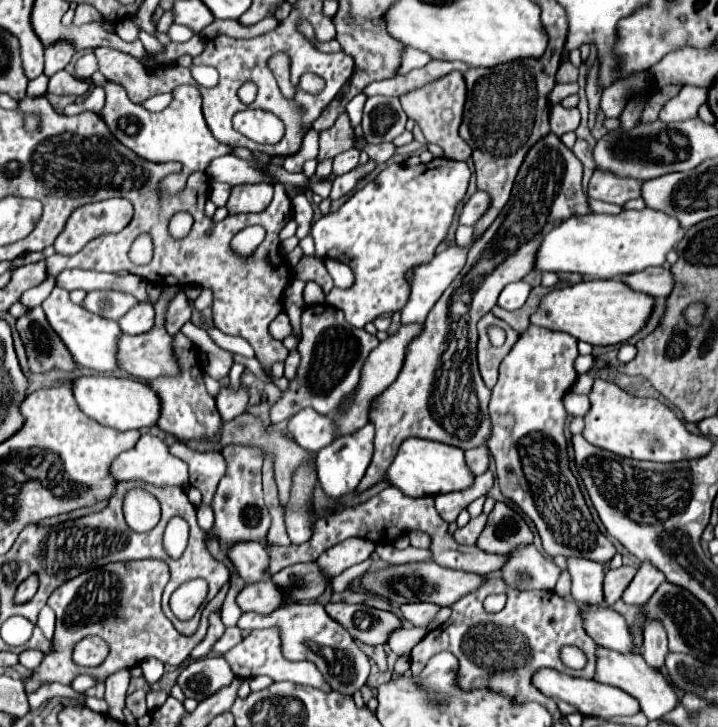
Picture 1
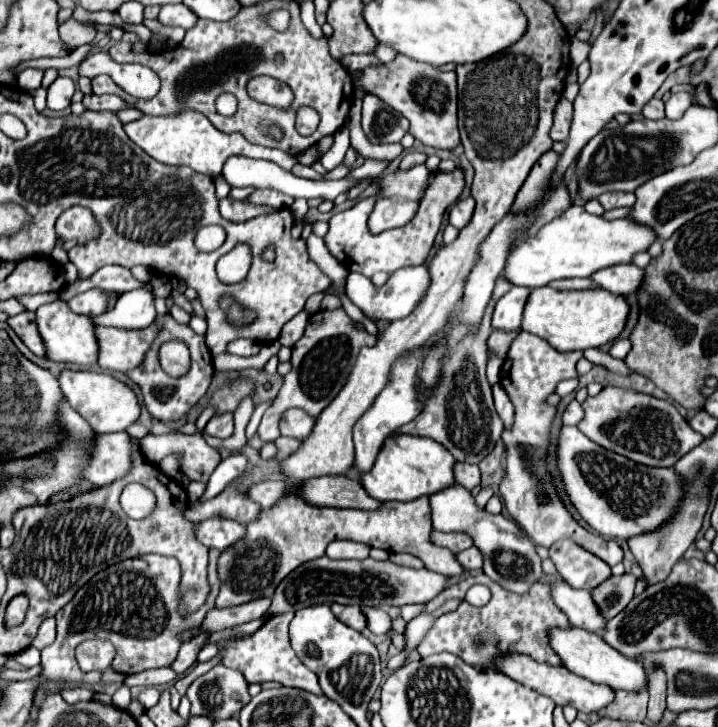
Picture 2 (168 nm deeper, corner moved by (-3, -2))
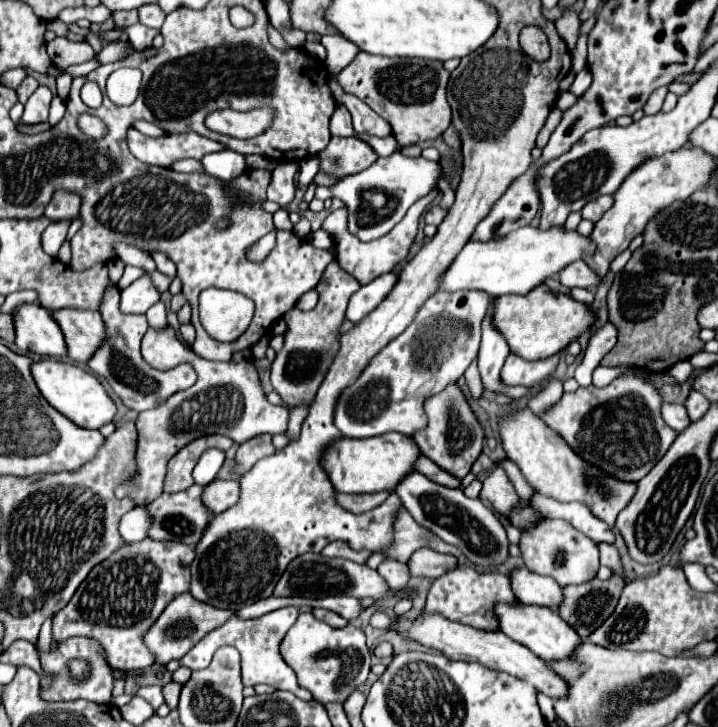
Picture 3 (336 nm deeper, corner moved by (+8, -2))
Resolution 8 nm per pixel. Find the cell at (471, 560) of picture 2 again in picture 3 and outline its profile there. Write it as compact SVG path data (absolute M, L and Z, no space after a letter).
M421 548L417 552L413 552L413 556L407 562L409 568L409 576L423 576L423 578L437 578L441 576L441 572L445 572L445 568L451 568L453 564L457 564L455 556L449 554L439 554L431 548Z

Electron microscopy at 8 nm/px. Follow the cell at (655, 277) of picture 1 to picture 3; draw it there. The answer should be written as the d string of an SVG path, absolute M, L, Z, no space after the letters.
M575 260L559 272L559 282L569 288L591 288L599 284L601 278L593 276L593 272L589 272L589 266L585 266L583 260Z

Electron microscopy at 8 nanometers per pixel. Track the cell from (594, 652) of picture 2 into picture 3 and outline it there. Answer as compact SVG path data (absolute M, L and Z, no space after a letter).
M497 602L495 604L495 614L499 620L499 630L507 634L511 640L527 646L531 652L535 652L541 660L557 660L571 656L577 650L577 644L581 638L561 620L559 612L547 606L535 606L535 604L507 604L507 602Z

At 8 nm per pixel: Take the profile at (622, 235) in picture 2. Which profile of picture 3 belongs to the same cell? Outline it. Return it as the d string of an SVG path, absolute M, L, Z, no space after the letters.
M525 226L517 232L509 232L487 242L469 240L455 256L453 264L443 272L439 290L483 290L489 296L527 294L535 286L543 284L545 278L557 278L557 272L565 268L565 264L581 260L585 254L593 254L593 244L589 238L577 234L575 230L567 232L565 228L551 228L541 232L539 228Z

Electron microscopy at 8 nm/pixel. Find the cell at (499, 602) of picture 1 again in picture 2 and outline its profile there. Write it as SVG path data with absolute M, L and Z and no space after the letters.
M460 484L446 488L444 492L436 492L430 498L432 504L432 524L438 532L468 532L474 540L474 546L484 552L484 574L500 584L504 590L514 594L526 594L534 582L542 580L542 562L536 554L534 542L530 536L510 518L502 514L488 514L486 510L476 508L472 494Z

